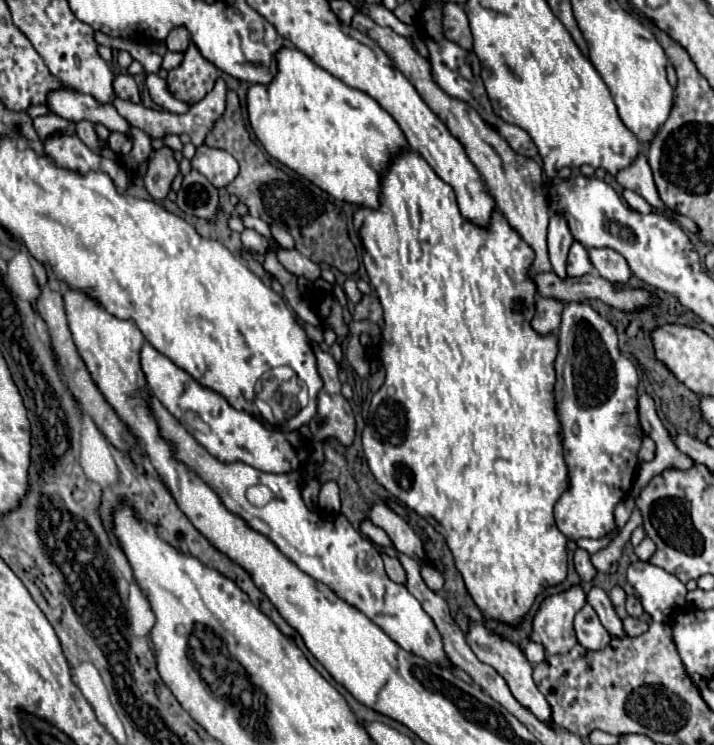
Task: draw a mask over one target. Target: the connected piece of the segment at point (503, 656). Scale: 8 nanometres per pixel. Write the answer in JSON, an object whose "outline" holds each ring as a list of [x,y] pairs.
{"outline":[[[470,620],[468,632],[466,632],[466,642],[468,642],[468,646],[472,648],[472,652],[478,656],[480,662],[490,664],[490,666],[506,680],[506,684],[508,684],[512,696],[516,696],[516,700],[520,700],[520,704],[524,704],[524,708],[528,708],[528,710],[530,710],[538,720],[542,720],[542,722],[548,722],[548,720],[550,720],[550,716],[552,716],[550,704],[546,702],[546,698],[544,698],[544,696],[540,694],[540,690],[536,688],[536,684],[534,684],[534,680],[532,680],[532,666],[530,666],[530,662],[526,660],[524,652],[522,652],[516,644],[512,644],[510,640],[504,640],[502,636],[490,632],[482,620],[480,620],[480,622]]]}

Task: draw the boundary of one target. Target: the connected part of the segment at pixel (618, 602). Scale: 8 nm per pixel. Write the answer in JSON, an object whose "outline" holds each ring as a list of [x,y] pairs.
{"outline":[[[614,586],[614,588],[610,590],[610,600],[612,600],[614,608],[616,608],[616,614],[618,614],[620,618],[626,618],[626,616],[628,616],[628,614],[626,614],[626,610],[624,610],[626,594],[624,594],[624,590],[622,590],[620,586]]]}

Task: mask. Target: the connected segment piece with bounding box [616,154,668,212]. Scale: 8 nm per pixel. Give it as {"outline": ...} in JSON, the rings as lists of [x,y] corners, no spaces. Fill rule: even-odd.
{"outline":[[[638,154],[636,160],[634,160],[630,166],[626,166],[624,170],[620,170],[620,172],[616,174],[616,180],[618,180],[624,188],[634,190],[634,192],[638,192],[642,198],[646,198],[656,210],[660,210],[660,212],[668,210],[666,204],[664,204],[664,202],[660,200],[660,196],[658,196],[658,190],[656,190],[654,178],[652,178],[652,170],[650,170],[650,164],[648,164],[648,160],[646,160],[644,154]]]}

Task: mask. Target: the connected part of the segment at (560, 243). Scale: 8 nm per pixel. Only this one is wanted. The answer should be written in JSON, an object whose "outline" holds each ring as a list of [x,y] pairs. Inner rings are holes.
{"outline":[[[554,212],[550,216],[550,226],[548,226],[548,252],[550,252],[550,262],[552,270],[564,278],[566,276],[566,256],[572,246],[574,238],[568,230],[568,224],[560,212]]]}

